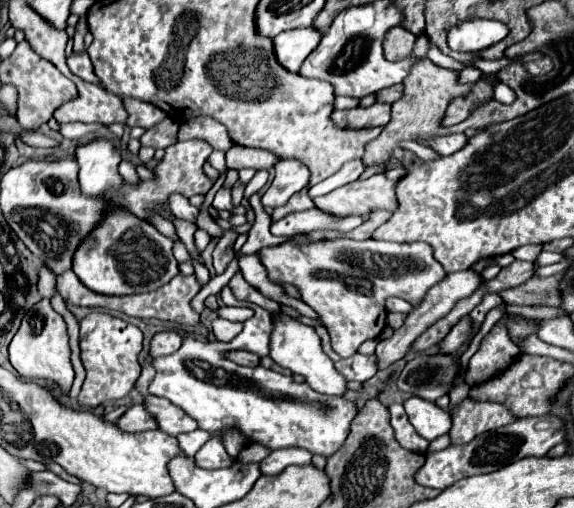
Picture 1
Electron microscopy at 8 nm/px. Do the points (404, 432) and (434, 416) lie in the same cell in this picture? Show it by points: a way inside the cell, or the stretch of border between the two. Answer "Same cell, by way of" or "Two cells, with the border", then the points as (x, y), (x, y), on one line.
Two cells, with the border (403, 406), (405, 408), (405, 411), (407, 412), (411, 425), (413, 425), (413, 427), (415, 428), (415, 431), (424, 440), (430, 442)

